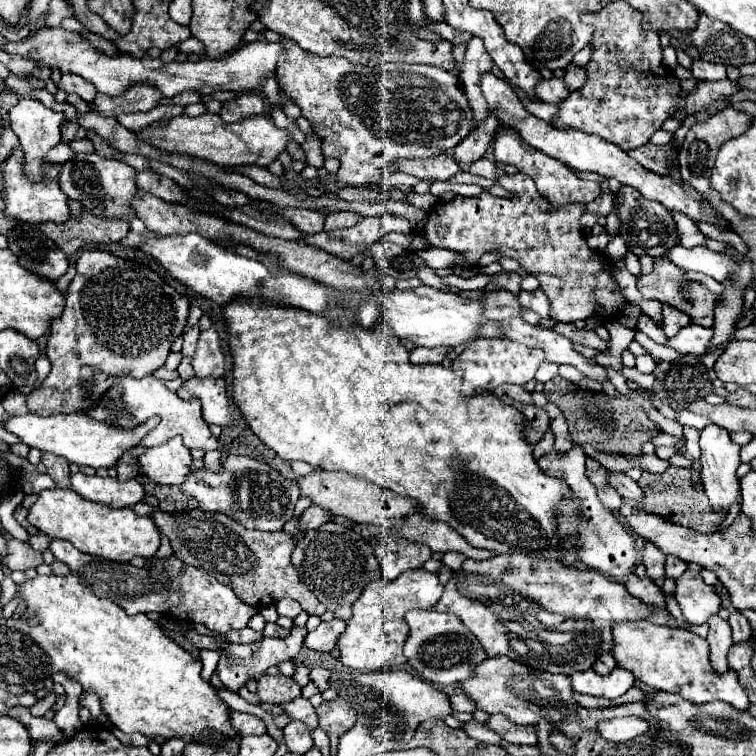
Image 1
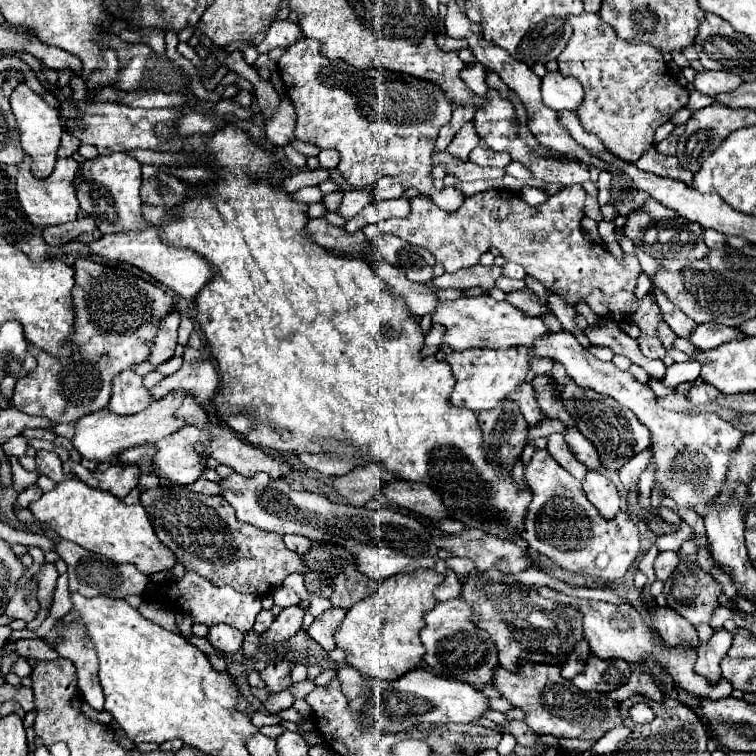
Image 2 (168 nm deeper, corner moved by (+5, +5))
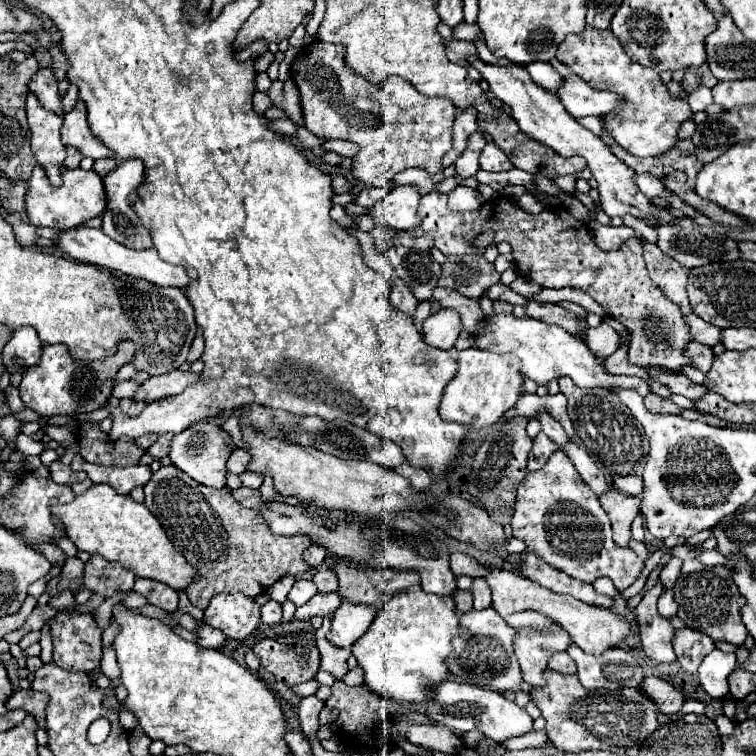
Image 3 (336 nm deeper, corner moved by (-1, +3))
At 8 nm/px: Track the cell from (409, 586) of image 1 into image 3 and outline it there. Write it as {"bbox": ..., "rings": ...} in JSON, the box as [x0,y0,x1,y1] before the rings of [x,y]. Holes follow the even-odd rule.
{"bbox":[352,586,462,702],"rings":[[[410,586],[408,590],[394,596],[382,610],[378,610],[372,626],[366,634],[354,642],[352,654],[358,666],[364,670],[366,686],[388,700],[398,702],[426,702],[432,700],[434,688],[450,678],[446,660],[452,652],[452,638],[460,636],[462,628],[456,616],[456,604],[450,596],[434,596],[424,592],[420,586]]]}

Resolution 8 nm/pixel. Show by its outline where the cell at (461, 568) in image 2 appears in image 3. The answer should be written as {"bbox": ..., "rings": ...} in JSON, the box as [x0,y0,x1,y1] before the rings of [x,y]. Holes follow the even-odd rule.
{"bbox":[472,578,490,610],"rings":[[[474,578],[472,596],[474,596],[474,608],[476,608],[476,610],[490,608],[490,588],[488,588],[488,584],[482,582],[480,578]]]}

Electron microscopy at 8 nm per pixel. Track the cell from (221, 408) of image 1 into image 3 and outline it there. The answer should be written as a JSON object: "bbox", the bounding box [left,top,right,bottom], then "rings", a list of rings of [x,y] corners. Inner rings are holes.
{"bbox":[134,370,200,402],"rings":[[[174,370],[174,372],[162,374],[162,376],[152,376],[138,386],[134,398],[154,402],[154,400],[164,398],[164,396],[180,394],[186,386],[194,384],[198,378],[200,378],[200,374],[182,372],[182,370]]]}

